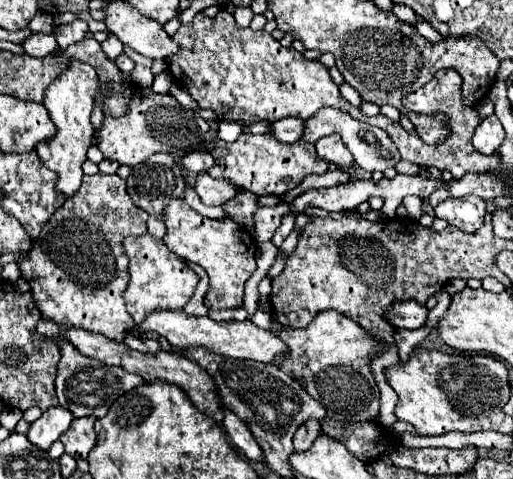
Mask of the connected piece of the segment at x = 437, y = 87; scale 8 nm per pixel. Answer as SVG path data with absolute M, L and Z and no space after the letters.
M443 68L439 70L429 82L427 86L419 88L417 92L409 94L403 98L403 104L407 110L413 110L413 112L419 112L419 114L433 114L433 112L445 112L448 116L447 123L451 126L451 138L445 140L443 144L425 144L417 132L407 132L403 130L401 124L397 122L391 122L387 118L381 120L381 128L387 130L395 142L395 146L399 148L401 152L401 158L403 160L409 160L421 168L429 168L429 166L435 166L439 170L447 170L453 174L455 180L463 178L467 172L481 172L483 168L493 168L497 164L497 154L495 156L479 156L479 152L475 152L471 148L471 136L475 132L475 128L479 126L481 122L481 116L477 112L477 108L467 108L462 103L461 98L462 79L459 76L457 70L453 68Z

